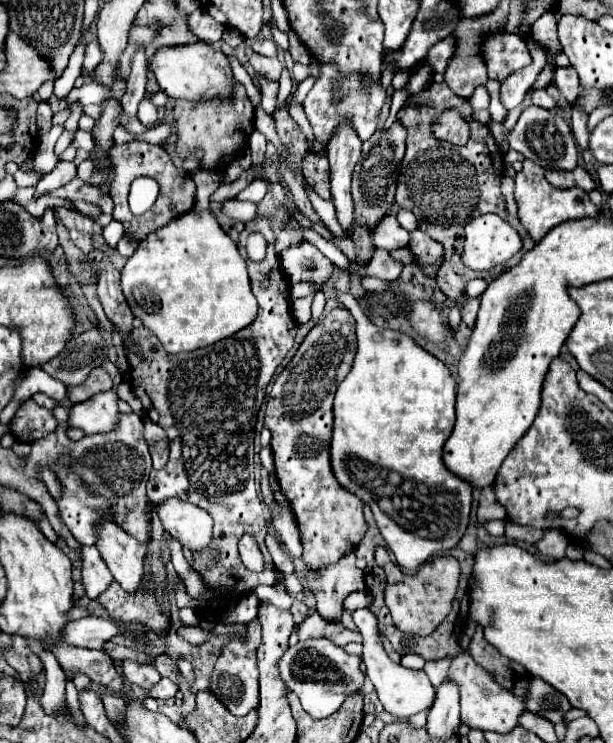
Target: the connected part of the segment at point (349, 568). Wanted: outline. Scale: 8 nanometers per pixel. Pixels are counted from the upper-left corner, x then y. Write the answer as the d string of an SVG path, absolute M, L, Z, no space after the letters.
M346 553L336 565L320 569L304 567L308 589L318 601L318 613L324 619L340 619L344 599L354 591L364 591L364 571L356 567L356 555Z

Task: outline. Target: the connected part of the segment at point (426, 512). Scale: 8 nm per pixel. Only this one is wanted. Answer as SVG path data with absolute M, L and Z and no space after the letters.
M336 289L333 293L356 319L358 351L352 371L340 383L334 399L332 469L350 493L372 507L380 533L398 565L418 569L434 553L456 547L470 521L472 485L448 471L442 461L442 447L454 427L456 381L448 367L424 351L414 339L398 331L376 327L350 293L340 293Z

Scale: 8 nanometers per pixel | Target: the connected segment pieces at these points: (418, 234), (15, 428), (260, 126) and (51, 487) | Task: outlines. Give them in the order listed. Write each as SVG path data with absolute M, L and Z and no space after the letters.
M420 229L412 231L412 243L410 243L410 251L416 255L420 267L422 267L422 273L430 279L436 279L436 273L442 265L442 245L434 239L430 239L426 233L422 233Z
M28 399L22 403L18 413L14 415L10 429L14 437L22 443L32 443L38 439L44 439L46 435L54 433L58 421L54 419L52 411L40 407L36 401Z
M258 107L256 109L256 117L254 117L254 127L258 129L258 131L262 131L264 135L266 135L266 139L268 141L272 141L278 149L282 149L282 145L280 145L280 141L278 141L278 133L276 133L276 125L274 125L274 117L270 117L270 115L266 115L264 111L262 111L262 107Z
M44 468L44 470L39 472L38 476L45 482L50 494L55 499L59 499L62 488L55 475L49 469Z

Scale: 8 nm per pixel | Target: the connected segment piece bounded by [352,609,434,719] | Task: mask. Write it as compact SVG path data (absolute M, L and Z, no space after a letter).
M358 609L358 611L352 613L352 617L354 617L354 623L356 623L358 631L362 633L362 645L364 645L362 661L366 665L366 675L374 683L384 709L398 719L408 719L408 717L428 709L434 703L434 687L430 685L428 675L424 671L406 669L406 667L394 663L386 655L386 651L382 647L380 633L378 633L378 619L372 615L370 609Z

